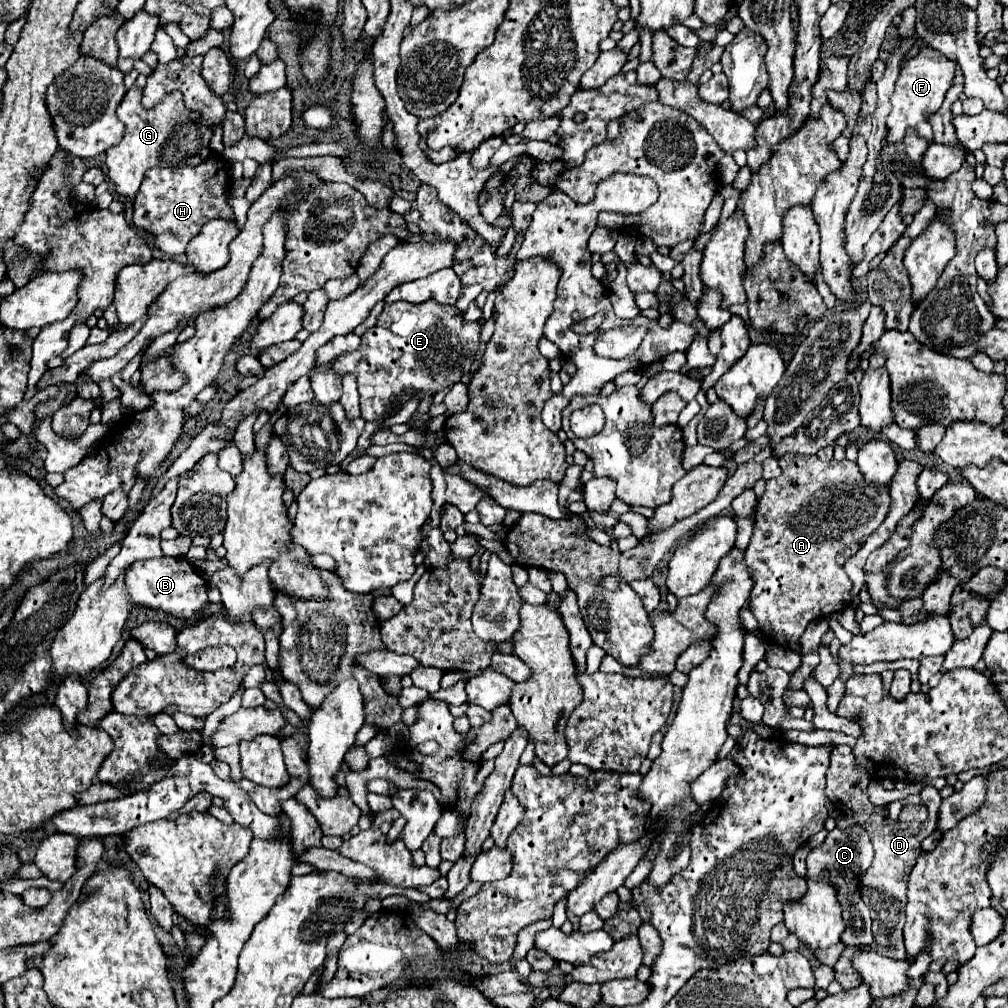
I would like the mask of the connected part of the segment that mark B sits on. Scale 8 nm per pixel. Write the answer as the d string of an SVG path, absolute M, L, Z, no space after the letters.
M160 557L160 559L146 559L136 561L130 565L126 575L126 589L132 597L132 605L144 605L150 609L166 611L180 619L200 619L204 615L204 607L208 607L208 593L206 581L188 561L174 559L174 557Z

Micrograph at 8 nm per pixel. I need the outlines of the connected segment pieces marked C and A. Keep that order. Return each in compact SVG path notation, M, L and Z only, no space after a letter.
M852 827L852 829L832 829L826 837L826 841L812 849L806 863L808 863L808 877L820 877L824 869L830 871L830 881L838 889L840 905L844 909L844 921L846 921L846 931L842 933L842 943L846 945L870 945L874 941L872 933L872 919L868 907L860 899L858 891L858 881L860 873L864 873L870 863L872 863L872 843L868 841L868 833L864 833L862 827Z
M786 453L778 463L782 473L766 483L766 493L756 509L754 533L746 549L746 565L754 577L750 611L768 643L798 651L798 639L810 621L848 607L852 581L842 567L836 565L836 553L850 543L864 543L880 527L890 509L890 485L868 485L858 465L848 459L822 461L816 455L806 457L800 453Z

